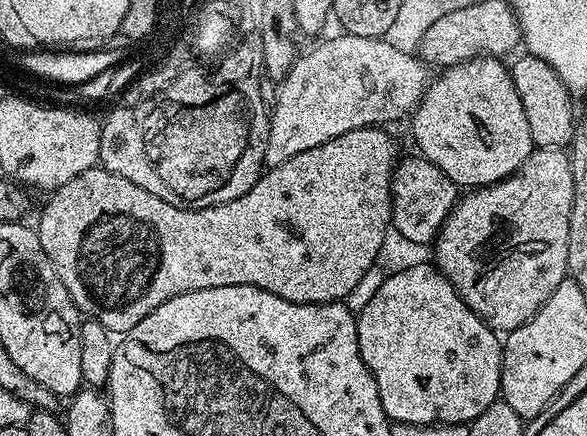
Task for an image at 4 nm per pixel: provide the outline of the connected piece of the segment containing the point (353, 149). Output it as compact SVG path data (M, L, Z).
M380 126L360 127L351 133L343 133L323 145L315 145L315 149L295 153L291 161L283 161L283 165L268 168L261 178L255 181L255 185L251 185L251 189L243 193L243 197L235 197L231 201L216 203L210 207L192 209L176 207L155 197L155 193L147 193L147 189L139 189L139 185L111 173L106 167L100 165L88 167L83 173L71 177L67 185L58 187L46 198L49 200L41 211L41 220L35 223L39 245L43 245L43 253L47 253L51 265L55 265L55 273L59 273L59 281L63 281L78 312L82 316L99 321L110 333L124 333L135 329L135 325L139 325L139 321L143 321L147 313L159 309L159 305L163 305L171 297L223 285L251 285L267 293L275 293L283 297L283 301L339 303L347 299L351 289L354 289L363 275L374 267L384 235L391 227L393 196L389 193L389 182L393 179L393 168L399 162L399 154L397 155L397 147L393 144L392 137L385 131L388 130Z

